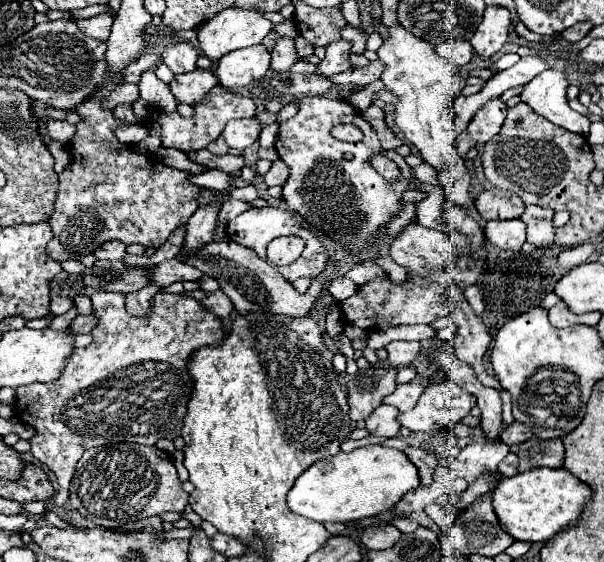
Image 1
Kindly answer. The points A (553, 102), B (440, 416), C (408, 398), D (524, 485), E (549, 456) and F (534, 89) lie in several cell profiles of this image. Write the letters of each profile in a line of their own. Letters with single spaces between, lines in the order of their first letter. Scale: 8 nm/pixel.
A F
B
C
D
E

